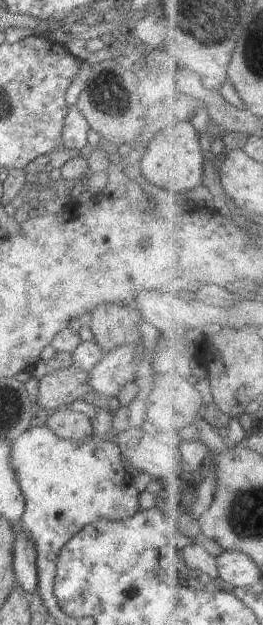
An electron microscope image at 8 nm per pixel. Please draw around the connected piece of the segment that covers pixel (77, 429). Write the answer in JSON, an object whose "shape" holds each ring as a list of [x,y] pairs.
{"shape":[[[68,407],[59,408],[47,421],[47,426],[62,439],[80,439],[94,432],[91,421],[83,413]]]}

